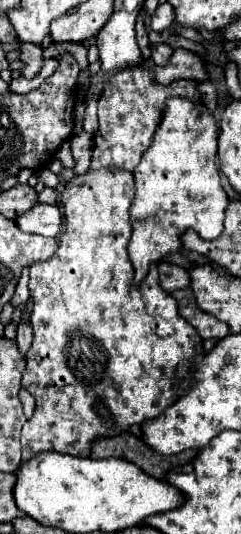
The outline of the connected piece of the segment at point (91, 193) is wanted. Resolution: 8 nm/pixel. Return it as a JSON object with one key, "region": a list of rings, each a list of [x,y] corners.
{"region":[[[91,169],[85,175],[73,177],[61,193],[65,231],[59,237],[57,253],[49,261],[35,263],[29,279],[33,295],[33,345],[25,355],[27,369],[21,385],[35,397],[37,407],[21,431],[23,461],[41,451],[89,457],[89,447],[97,437],[119,435],[133,423],[161,415],[177,401],[181,391],[177,365],[183,359],[203,355],[201,337],[179,317],[173,297],[161,291],[158,264],[151,265],[148,279],[141,281],[141,285],[133,281],[135,271],[127,257],[131,239],[129,207],[133,197],[133,173],[121,169]]]}

